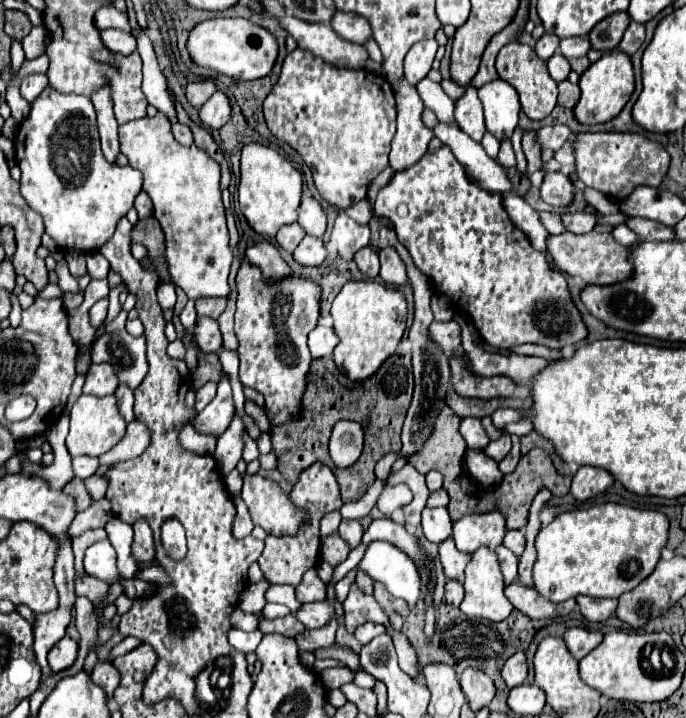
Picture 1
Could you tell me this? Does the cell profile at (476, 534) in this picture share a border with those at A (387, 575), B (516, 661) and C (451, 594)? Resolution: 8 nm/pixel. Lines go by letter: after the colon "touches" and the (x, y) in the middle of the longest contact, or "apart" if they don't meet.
A: apart
B: apart
C: apart

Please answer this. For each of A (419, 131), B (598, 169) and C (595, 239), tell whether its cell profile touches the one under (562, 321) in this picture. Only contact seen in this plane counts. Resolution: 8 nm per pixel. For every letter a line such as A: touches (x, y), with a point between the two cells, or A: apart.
A: touches (413, 164)
B: apart
C: touches (559, 269)

